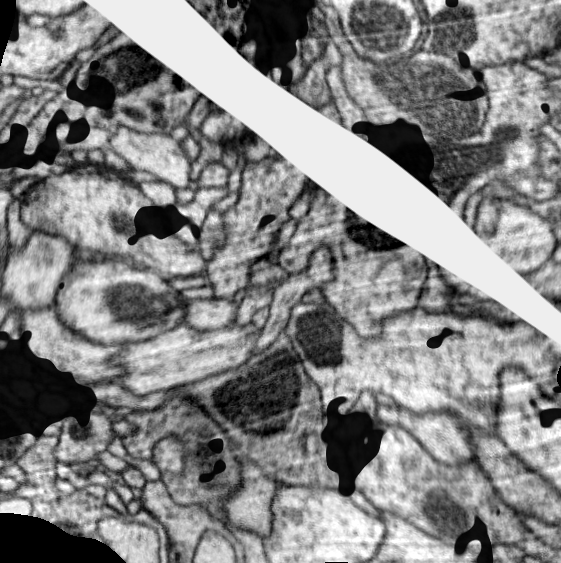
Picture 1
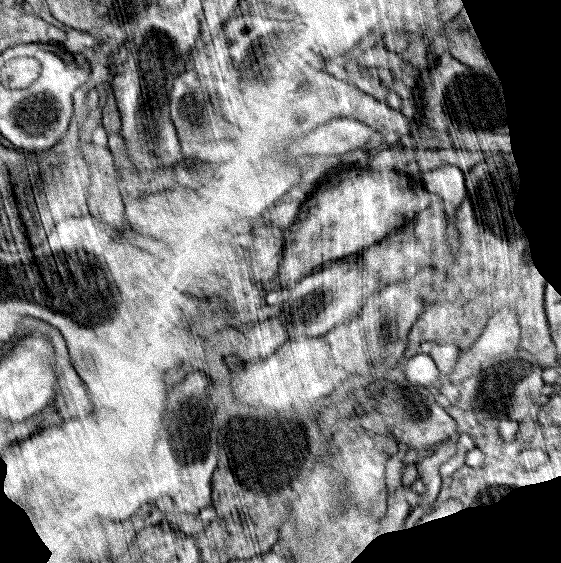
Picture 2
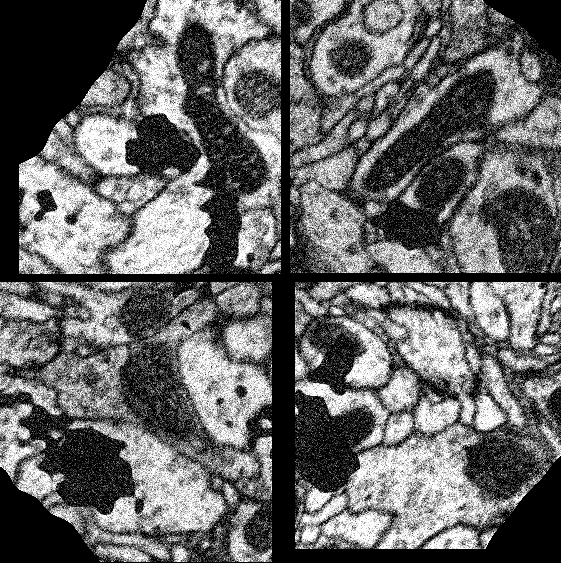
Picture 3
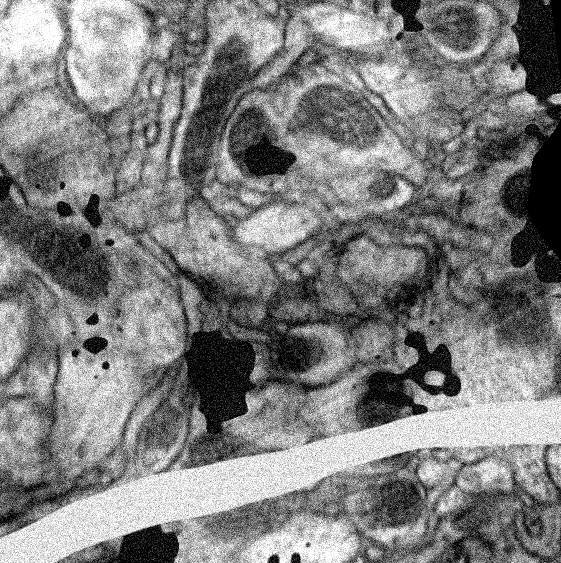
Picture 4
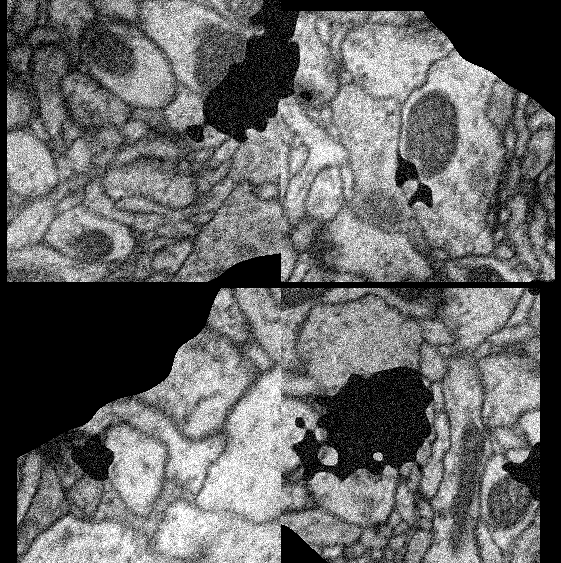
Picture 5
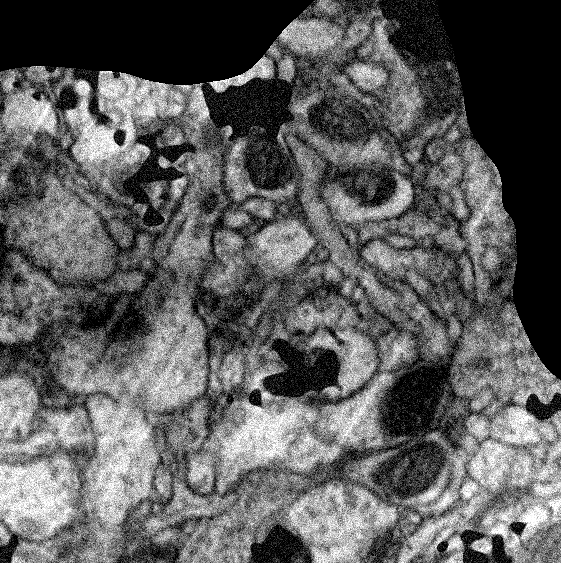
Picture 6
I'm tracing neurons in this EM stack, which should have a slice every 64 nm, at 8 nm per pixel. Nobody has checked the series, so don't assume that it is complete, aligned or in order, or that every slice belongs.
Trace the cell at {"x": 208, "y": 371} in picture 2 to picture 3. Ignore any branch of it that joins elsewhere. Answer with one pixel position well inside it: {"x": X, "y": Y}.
{"x": 245, "y": 238}

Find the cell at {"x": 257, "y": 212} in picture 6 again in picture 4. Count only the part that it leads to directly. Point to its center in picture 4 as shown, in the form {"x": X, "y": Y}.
{"x": 254, "y": 200}

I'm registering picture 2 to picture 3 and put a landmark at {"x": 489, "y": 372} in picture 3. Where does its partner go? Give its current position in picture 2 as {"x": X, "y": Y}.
{"x": 400, "y": 160}

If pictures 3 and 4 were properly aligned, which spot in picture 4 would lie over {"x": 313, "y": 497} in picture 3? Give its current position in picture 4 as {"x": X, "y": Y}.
{"x": 423, "y": 475}

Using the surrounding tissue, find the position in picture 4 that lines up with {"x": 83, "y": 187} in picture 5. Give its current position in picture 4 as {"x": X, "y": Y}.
{"x": 333, "y": 238}

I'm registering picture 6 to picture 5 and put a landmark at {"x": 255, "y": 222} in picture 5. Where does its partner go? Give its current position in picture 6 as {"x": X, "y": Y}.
{"x": 509, "y": 254}

